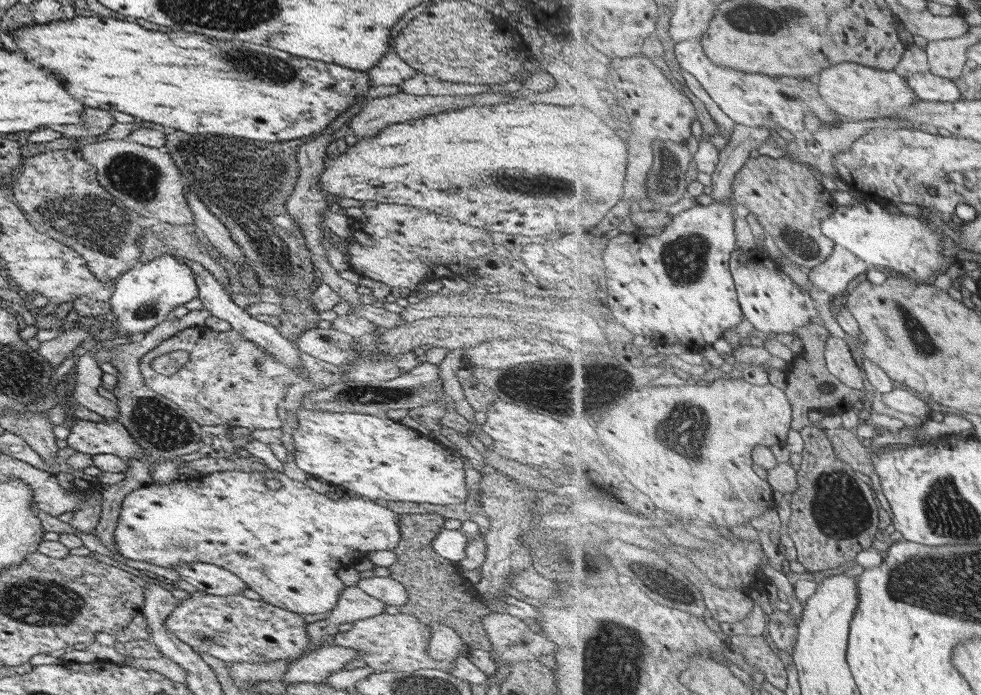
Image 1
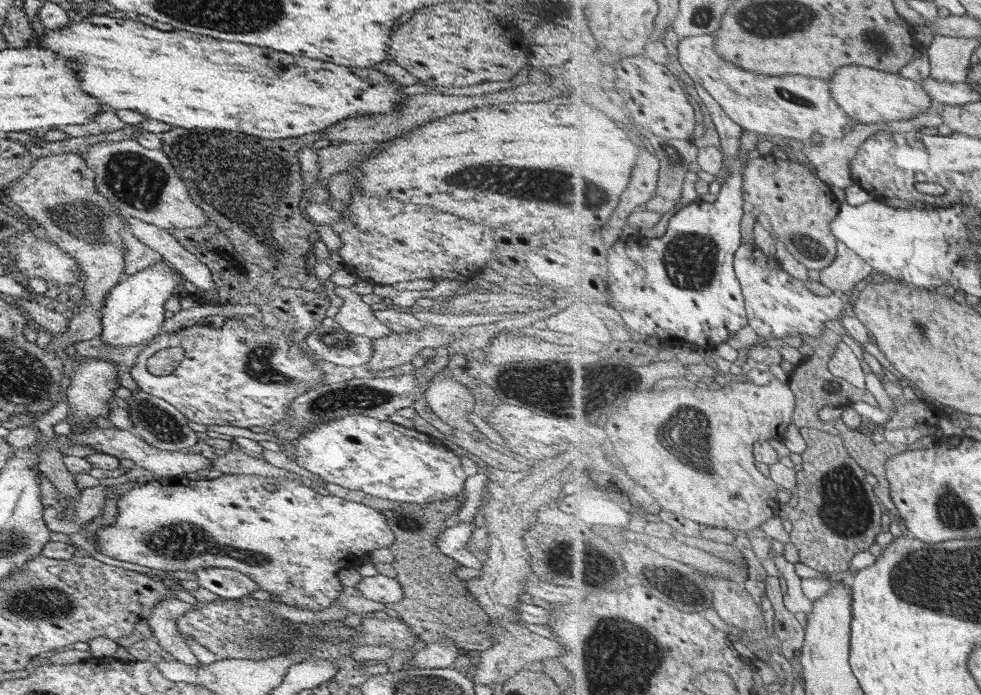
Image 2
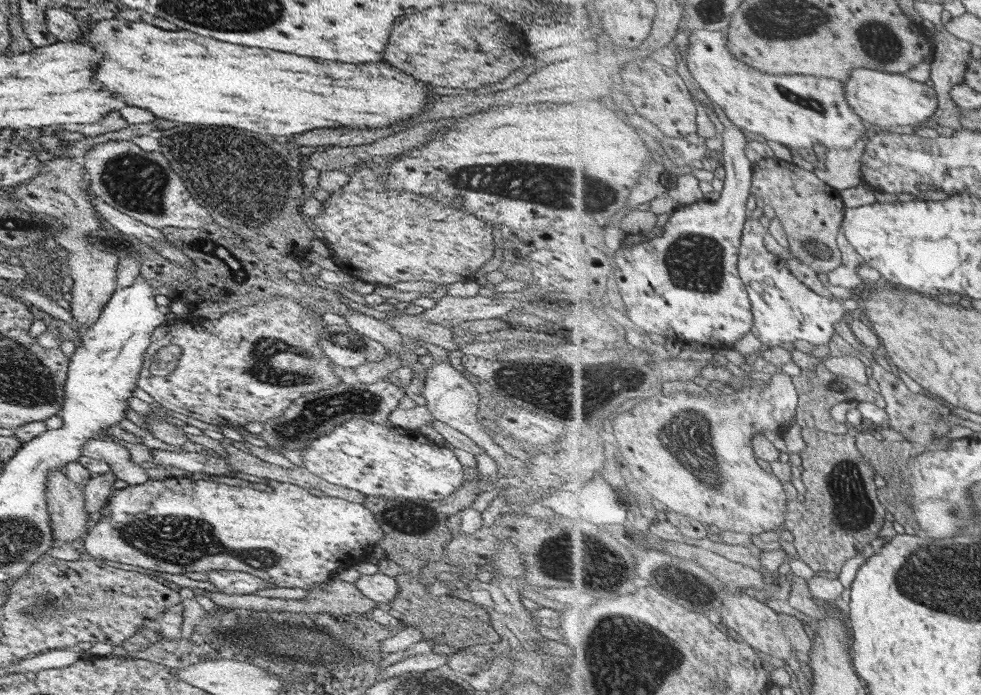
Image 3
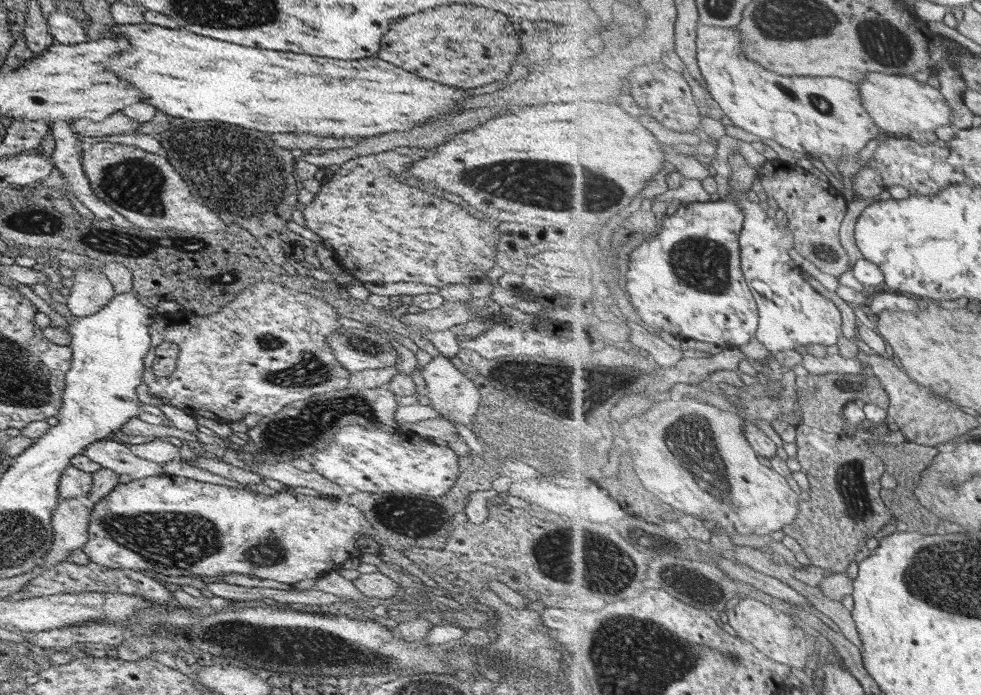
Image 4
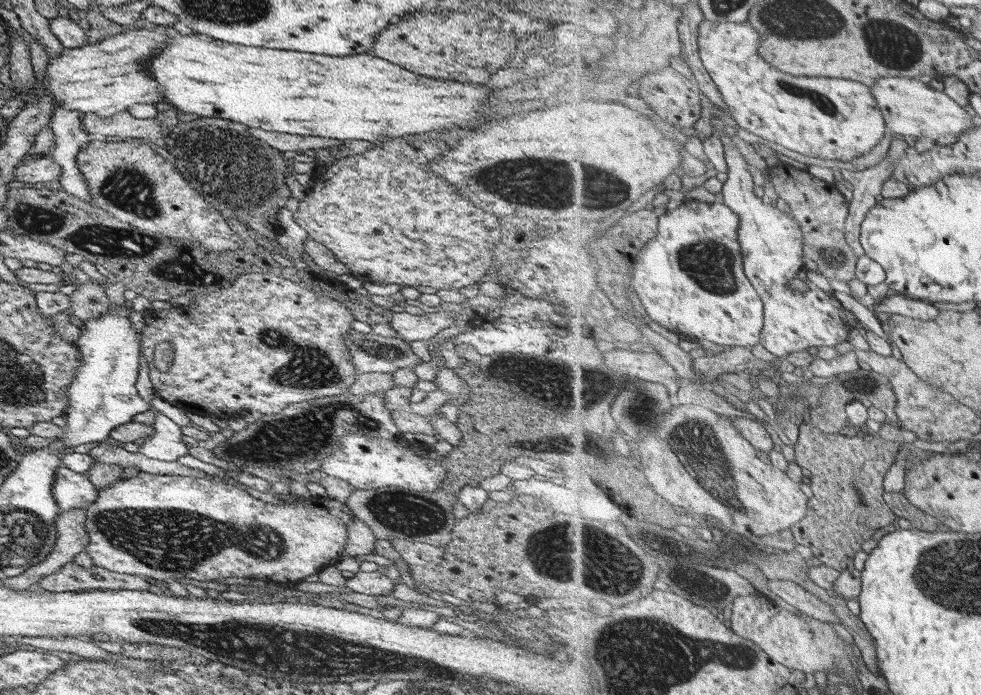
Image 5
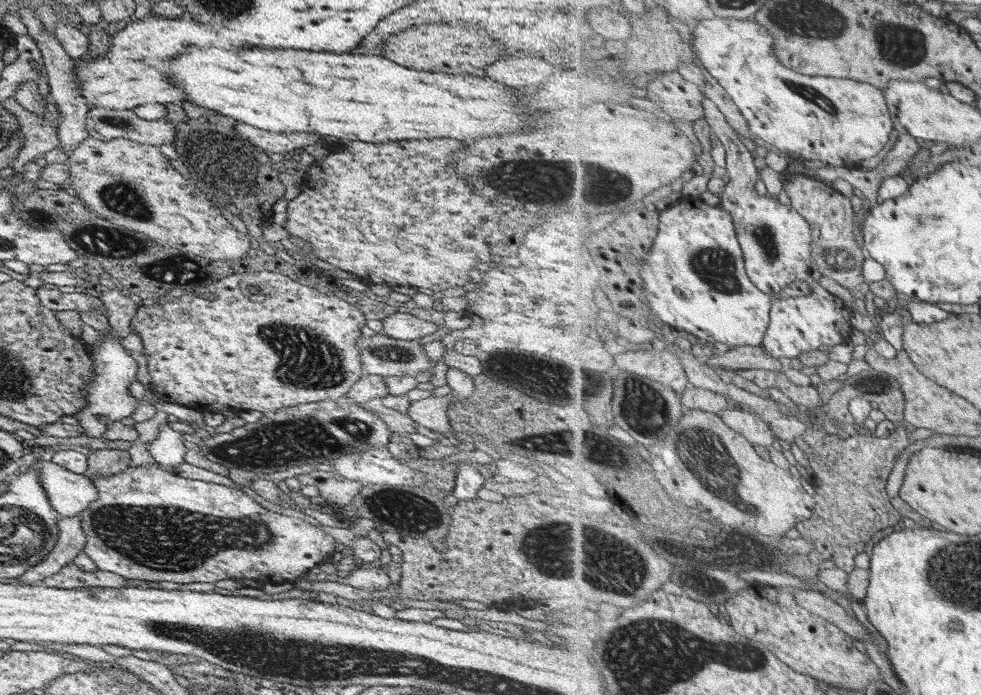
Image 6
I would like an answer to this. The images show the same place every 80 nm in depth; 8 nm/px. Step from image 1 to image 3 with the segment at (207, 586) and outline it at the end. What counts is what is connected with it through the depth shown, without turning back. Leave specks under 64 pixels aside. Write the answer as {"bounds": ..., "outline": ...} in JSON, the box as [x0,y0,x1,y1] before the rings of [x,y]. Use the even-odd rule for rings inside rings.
{"bounds":[207,570,273,594],"outline":[[[212,570],[207,572],[207,580],[225,594],[251,594],[256,590],[263,588],[273,588],[271,583],[261,580],[246,572],[237,572],[233,570]]]}

